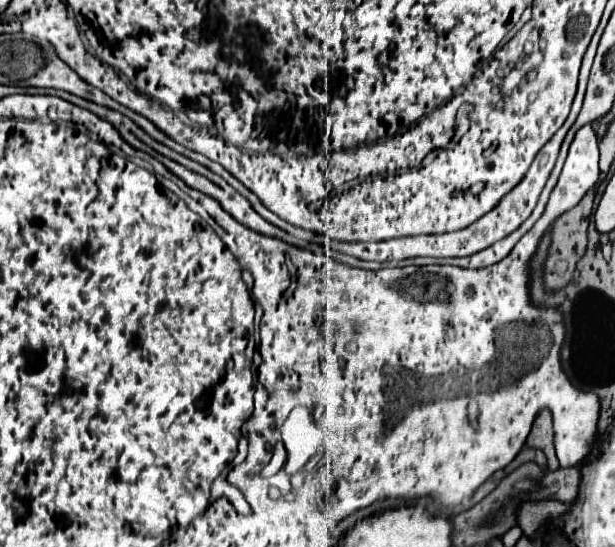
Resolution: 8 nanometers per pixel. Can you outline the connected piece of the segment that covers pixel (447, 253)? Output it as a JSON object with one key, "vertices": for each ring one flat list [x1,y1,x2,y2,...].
{"vertices":[[595,35,591,39,591,45,583,57,583,65,581,65,581,75,579,75,579,89,577,89,577,95,575,95,575,101,573,101,573,107,571,107,571,113,567,117,567,121,563,123,563,127,541,147,541,153,537,153,537,157,533,159,527,175,521,179,521,183,517,187,513,187,489,213,485,213,481,219,477,219,475,223,471,223,469,227,465,229,459,229,459,231,451,231,451,233,443,233,443,235,417,235,417,237,399,237,399,239,387,239,387,241,377,241,373,243,373,261,399,261,399,259,407,259,407,257,465,257,465,255,471,255,471,253,477,253,489,245,493,245,495,241,507,237,511,231,515,231,533,211,537,199,539,199,539,193,541,189,545,187,545,181,555,165,555,159,557,159,557,153,559,153,559,147,563,143,563,137,565,133,569,131,569,127,573,125,573,121,577,119,579,115,579,109,581,109,581,103,583,103,583,95,585,95,585,87,587,87,587,79,589,79,589,71,591,71,591,65,593,65,593,57,595,57,595,49,597,49,597,43,599,43,599,37]]}

